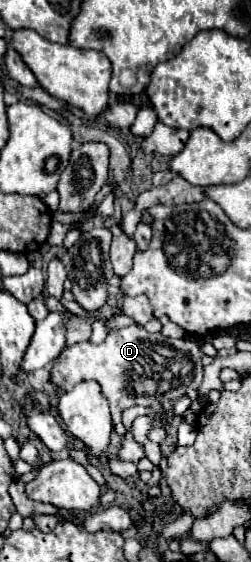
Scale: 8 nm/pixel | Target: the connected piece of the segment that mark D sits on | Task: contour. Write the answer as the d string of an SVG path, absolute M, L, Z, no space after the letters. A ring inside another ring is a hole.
M129 325L109 333L101 345L81 341L65 347L53 361L49 377L51 383L63 393L71 391L81 381L97 381L109 403L115 433L125 437L127 429L121 425L121 413L125 409L135 405L155 405L157 409L181 399L183 395L191 395L203 381L203 365L195 341L169 339L161 333L147 333L141 325Z

